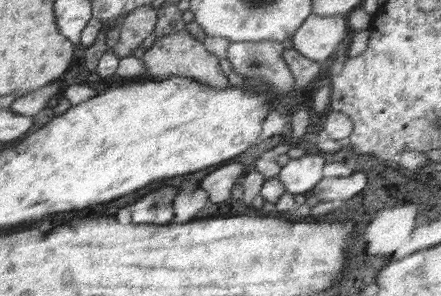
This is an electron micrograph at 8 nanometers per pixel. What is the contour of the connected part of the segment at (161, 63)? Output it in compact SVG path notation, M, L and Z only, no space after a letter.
M187 29L176 34L157 38L154 46L145 53L143 59L145 60L148 73L162 78L162 80L181 76L196 79L201 83L206 83L219 89L225 89L231 85L228 74L220 66L220 57L210 52L206 48L205 41L196 38Z

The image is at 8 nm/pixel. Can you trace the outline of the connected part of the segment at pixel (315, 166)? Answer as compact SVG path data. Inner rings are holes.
M314 152L302 156L301 158L289 159L281 166L278 178L283 182L288 194L302 194L312 190L318 185L322 178L322 169L328 157L320 156Z

